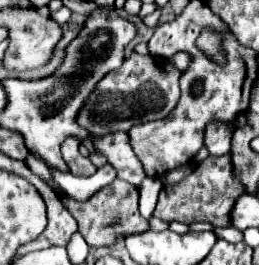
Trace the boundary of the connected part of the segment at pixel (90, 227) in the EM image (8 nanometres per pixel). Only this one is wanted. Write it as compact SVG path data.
M116 178L112 184L100 188L92 198L86 202L78 202L72 198L62 198L62 202L68 206L70 214L78 222L78 232L84 236L84 240L90 246L110 246L118 236L138 234L148 230L148 220L140 216L138 212L138 190L136 186L128 184L126 180Z

